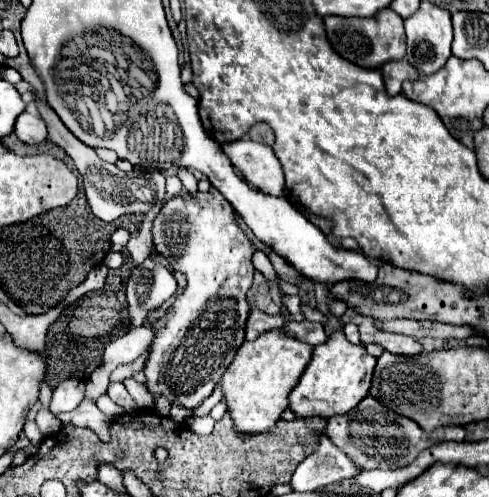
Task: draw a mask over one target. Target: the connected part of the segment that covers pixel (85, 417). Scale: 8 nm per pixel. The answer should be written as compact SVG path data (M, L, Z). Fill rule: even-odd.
M85 398L73 412L67 412L67 414L55 414L61 422L67 422L67 424L73 424L73 426L85 426L85 428L91 428L93 432L97 432L101 436L101 440L107 440L109 438L109 424L111 424L111 418L105 416L93 400Z

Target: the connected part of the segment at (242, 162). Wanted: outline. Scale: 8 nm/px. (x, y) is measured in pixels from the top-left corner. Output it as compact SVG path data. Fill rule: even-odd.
M235 140L221 144L221 148L249 186L271 196L287 194L283 168L271 146L253 140Z

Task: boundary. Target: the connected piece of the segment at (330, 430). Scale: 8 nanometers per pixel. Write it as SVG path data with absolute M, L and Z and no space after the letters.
M365 396L351 412L327 420L327 436L363 470L397 470L409 466L419 456L419 452L431 446L431 442L463 442L465 430L463 426L445 426L435 432L425 432L415 420L385 408L373 396Z

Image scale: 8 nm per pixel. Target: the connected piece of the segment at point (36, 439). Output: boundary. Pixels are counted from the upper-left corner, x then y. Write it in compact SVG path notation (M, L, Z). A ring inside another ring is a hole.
M27 422L27 424L25 424L25 436L27 436L29 442L35 444L35 446L39 446L41 440L43 440L43 434L41 434L41 430L37 428L35 422Z

